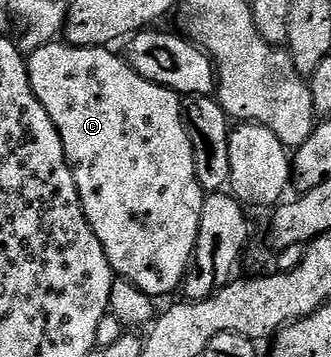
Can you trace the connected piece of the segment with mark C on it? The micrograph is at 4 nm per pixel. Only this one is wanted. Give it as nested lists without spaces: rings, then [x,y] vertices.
[[[67,43],[43,45],[41,49],[35,49],[27,58],[28,78],[38,103],[42,103],[42,107],[46,107],[46,115],[50,115],[50,119],[62,139],[64,154],[68,160],[68,166],[72,169],[74,183],[78,187],[80,206],[84,209],[84,214],[94,235],[98,235],[98,243],[102,243],[102,251],[110,263],[113,274],[121,281],[134,283],[134,287],[146,291],[146,295],[150,295],[154,299],[161,299],[160,297],[174,292],[175,289],[177,292],[183,286],[184,278],[188,276],[188,270],[196,255],[198,227],[202,223],[202,207],[206,194],[204,188],[198,183],[194,171],[194,151],[190,147],[188,127],[184,123],[181,94],[170,91],[158,83],[150,83],[150,79],[142,79],[142,75],[138,75],[138,71],[134,71],[121,54],[119,57],[118,54],[111,53],[112,51],[108,47],[78,49],[75,45]]]

